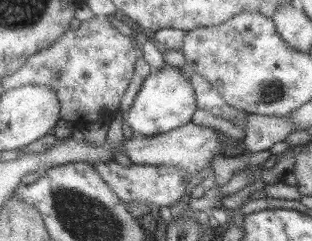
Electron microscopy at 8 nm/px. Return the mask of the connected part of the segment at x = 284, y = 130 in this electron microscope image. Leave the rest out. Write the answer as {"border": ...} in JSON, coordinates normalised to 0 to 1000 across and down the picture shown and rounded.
{"border":[[[798,469],[785,490],[782,539],[788,631],[833,631],[859,622],[885,589],[910,585],[923,556],[946,544],[946,515],[923,477],[846,481]]]}

